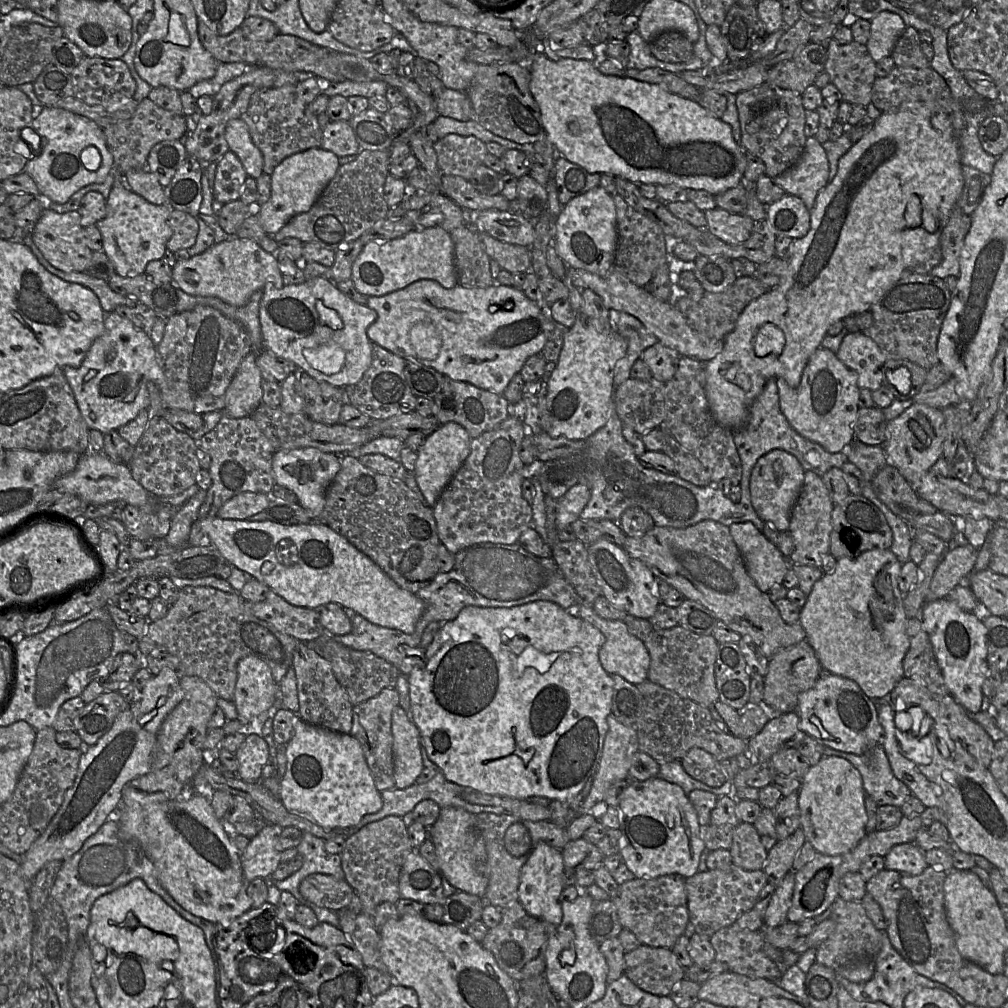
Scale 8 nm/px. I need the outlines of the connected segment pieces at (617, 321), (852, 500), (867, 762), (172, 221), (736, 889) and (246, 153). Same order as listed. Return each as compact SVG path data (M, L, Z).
M614 309L610 310L613 329L627 340L627 349L623 358L619 359L614 369L614 391L625 380L630 378L630 369L640 358L641 353L658 342L657 337L649 332L635 316Z
M850 494L844 502L835 505L832 511L830 553L836 558L855 558L872 549L890 549L893 533L883 512L862 494Z
M882 744L862 755L824 747L823 756L838 756L849 761L860 772L866 794L878 806L892 805L901 808L914 796L907 785L895 777Z
M174 209L170 212L169 224L172 228L172 236L167 242L168 250L171 252L188 250L195 244L199 232L197 217Z
M735 864L726 869L698 871L685 878L689 922L696 933L710 939L718 930L733 925L740 916L751 910L767 882L763 870L747 871Z
M242 118L227 123L225 138L229 150L240 159L248 176L257 179L263 173L264 160L260 149L254 144L249 128Z

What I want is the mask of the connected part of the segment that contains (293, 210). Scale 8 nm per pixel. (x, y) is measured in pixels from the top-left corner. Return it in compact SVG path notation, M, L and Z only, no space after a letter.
M321 147L311 148L285 158L271 175L270 199L262 206L253 208L251 214L258 214L265 232L273 236L294 217L312 208L339 167L338 157Z

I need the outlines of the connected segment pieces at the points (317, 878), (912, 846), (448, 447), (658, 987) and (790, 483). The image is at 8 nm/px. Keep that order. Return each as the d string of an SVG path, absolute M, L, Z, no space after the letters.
M323 874L307 876L301 882L299 892L309 903L332 911L346 910L355 894L346 880Z
M915 843L897 844L884 857L885 868L912 876L919 875L929 866L924 852Z
M449 422L427 436L416 452L414 476L430 507L433 508L444 488L468 457L470 441L468 432L461 425Z
M641 944L638 948L625 952L624 960L624 975L637 987L653 995L669 996L673 987L685 979L685 968L679 964L676 955L668 948Z
M773 449L761 456L753 467L750 477L752 505L758 516L775 528L788 531L792 508L800 494L805 470L798 459L782 449Z

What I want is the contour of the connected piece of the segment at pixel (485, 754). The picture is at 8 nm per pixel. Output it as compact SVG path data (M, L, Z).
M533 601L513 607L466 606L457 617L443 624L425 650L422 667L414 667L407 676L409 686L409 719L420 732L429 759L440 768L445 778L462 787L476 791L525 799L543 796L550 800L565 801L576 796L588 780L594 779L602 756L608 732L607 716L611 713L613 680L602 667L598 652L605 636L589 622L570 610L551 601Z

